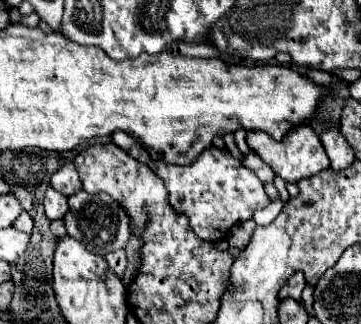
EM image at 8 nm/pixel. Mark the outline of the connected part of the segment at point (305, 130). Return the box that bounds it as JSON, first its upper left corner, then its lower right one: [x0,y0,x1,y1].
[246,124,330,182]

